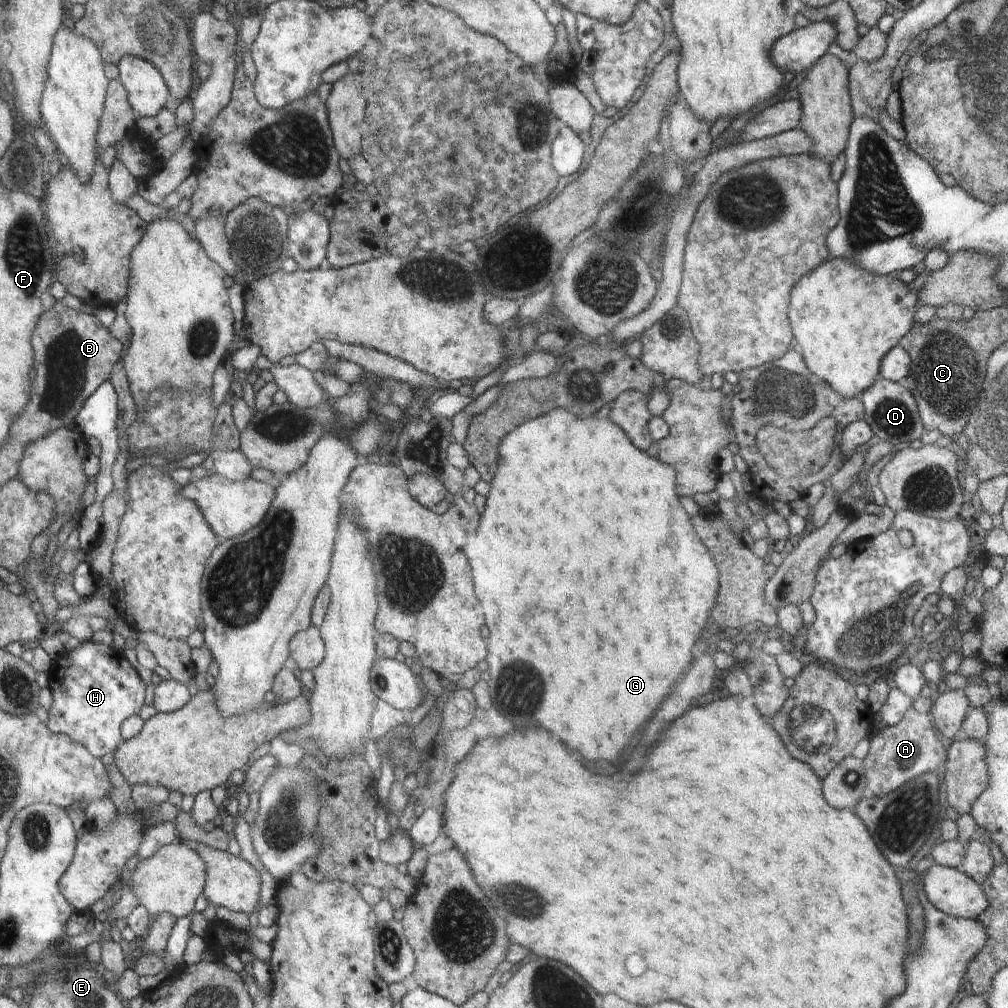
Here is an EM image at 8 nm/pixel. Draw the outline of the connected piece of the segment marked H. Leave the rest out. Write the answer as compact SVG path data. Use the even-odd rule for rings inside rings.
M91 639L52 660L48 677L53 700L47 711L48 728L82 743L99 759L122 744L122 723L138 715L144 706L146 686L125 654L118 654L109 645L96 644Z

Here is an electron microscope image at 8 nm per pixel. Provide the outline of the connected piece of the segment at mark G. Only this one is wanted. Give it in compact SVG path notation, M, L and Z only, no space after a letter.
M564 407L524 422L518 429L507 433L499 444L498 472L489 483L483 517L480 518L480 526L477 526L474 542L466 546L466 556L474 574L476 598L482 602L482 610L488 610L492 642L492 654L488 654L487 658L490 696L496 708L514 726L526 728L532 724L542 724L552 730L564 726L572 728L564 732L564 742L568 742L572 750L582 752L590 760L616 762L632 734L648 720L662 698L668 696L670 686L690 668L694 642L718 600L719 567L712 562L712 554L694 532L692 514L688 514L684 498L680 498L676 492L676 476L673 466L660 462L660 459L632 444L625 430L612 419L596 417L596 414L580 418Z

